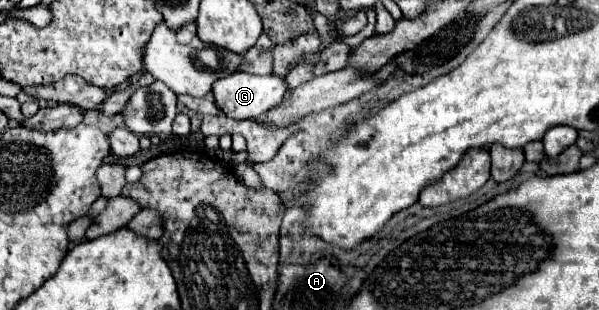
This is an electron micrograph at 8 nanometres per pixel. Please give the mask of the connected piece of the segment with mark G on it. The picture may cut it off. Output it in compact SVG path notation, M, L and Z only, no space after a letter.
M238 71L238 73L232 73L224 79L214 81L212 95L214 95L214 101L216 101L218 109L224 115L228 115L232 119L256 119L262 113L276 107L282 101L286 89L288 89L286 81L276 79L276 75L252 75L252 73Z

